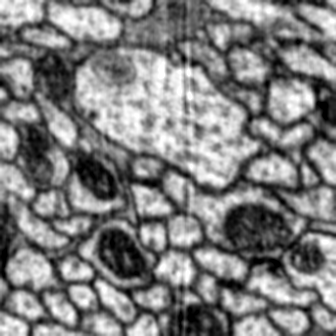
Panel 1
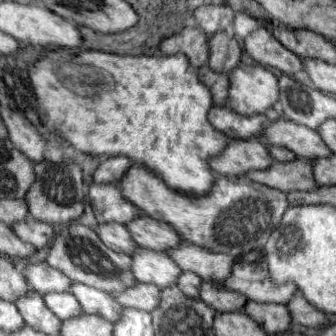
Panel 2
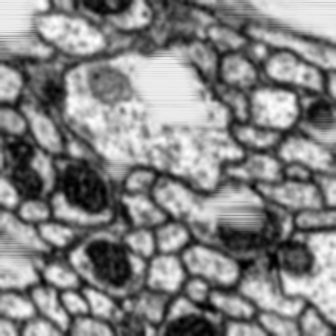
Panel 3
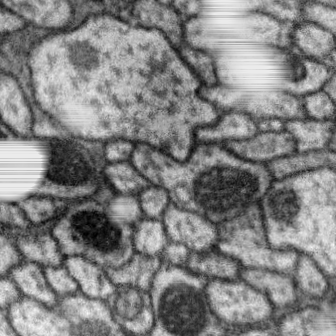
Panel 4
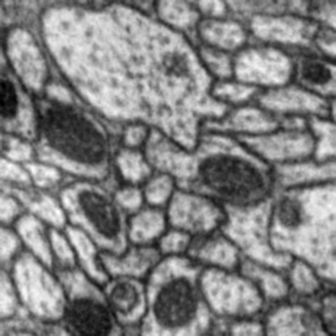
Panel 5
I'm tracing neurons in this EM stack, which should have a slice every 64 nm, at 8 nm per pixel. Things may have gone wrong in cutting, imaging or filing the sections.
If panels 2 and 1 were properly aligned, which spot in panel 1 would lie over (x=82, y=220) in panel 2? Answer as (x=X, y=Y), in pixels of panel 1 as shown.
(x=119, y=210)

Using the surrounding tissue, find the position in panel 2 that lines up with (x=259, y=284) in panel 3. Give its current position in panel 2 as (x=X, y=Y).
(x=245, y=270)

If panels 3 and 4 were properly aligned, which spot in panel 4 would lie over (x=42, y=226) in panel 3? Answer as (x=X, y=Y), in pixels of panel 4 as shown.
(x=27, y=207)

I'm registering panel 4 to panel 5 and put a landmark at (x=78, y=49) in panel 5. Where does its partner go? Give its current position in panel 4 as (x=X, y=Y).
(x=57, y=76)

